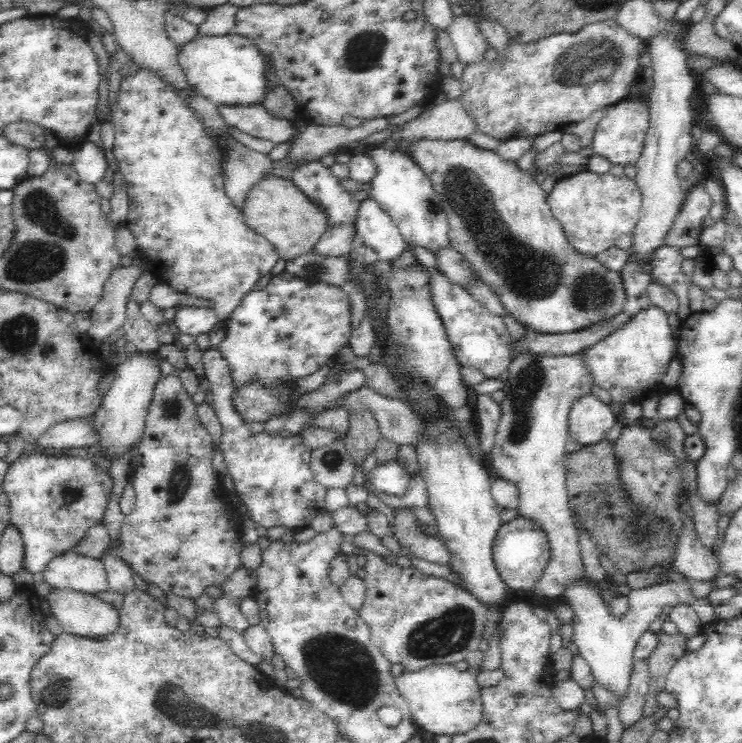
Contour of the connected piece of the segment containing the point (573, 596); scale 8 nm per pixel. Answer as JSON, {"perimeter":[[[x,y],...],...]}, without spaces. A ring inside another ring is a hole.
{"perimeter":[[[681,577],[669,578],[669,580],[652,586],[626,590],[629,600],[628,612],[622,618],[610,616],[607,609],[607,597],[596,588],[592,588],[589,582],[572,582],[562,594],[572,607],[574,630],[571,640],[576,642],[578,653],[592,671],[592,678],[598,686],[607,690],[617,702],[624,702],[626,694],[630,690],[630,676],[634,664],[634,650],[636,644],[644,632],[648,632],[648,626],[663,616],[663,609],[675,606],[691,606],[701,624],[715,620],[714,606],[708,604],[704,598],[700,598],[692,591],[691,580]]]}

